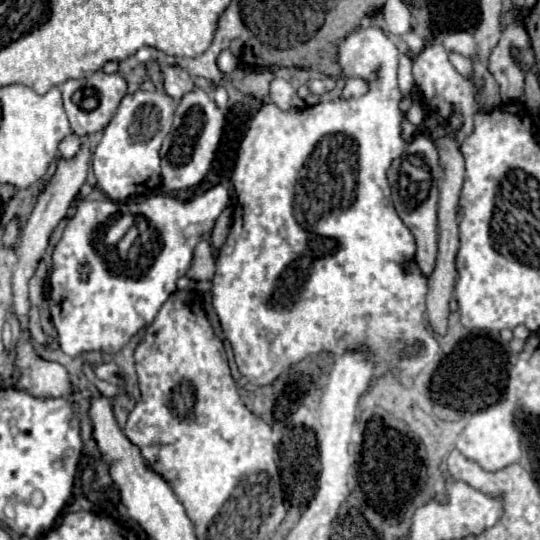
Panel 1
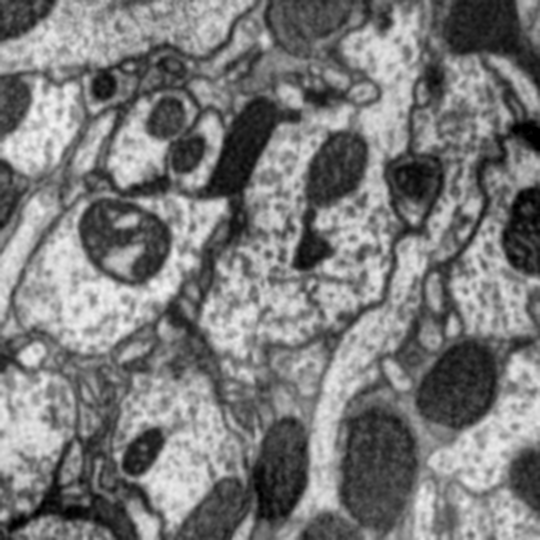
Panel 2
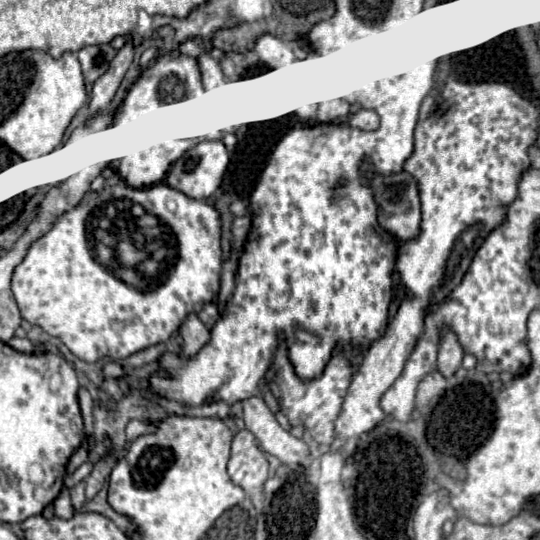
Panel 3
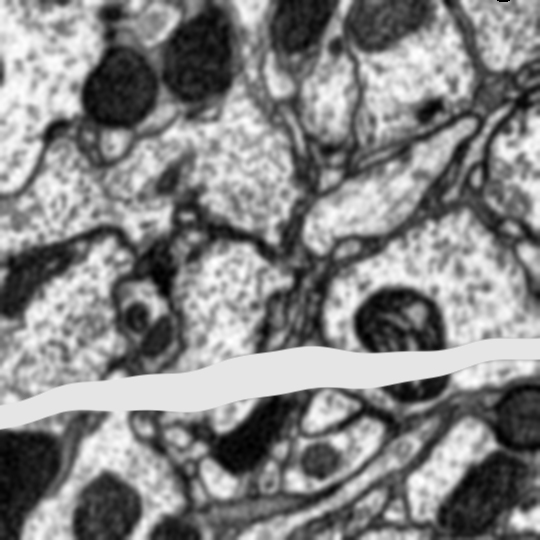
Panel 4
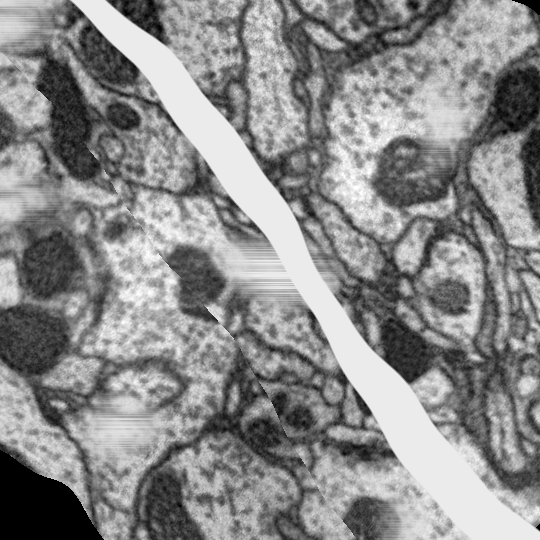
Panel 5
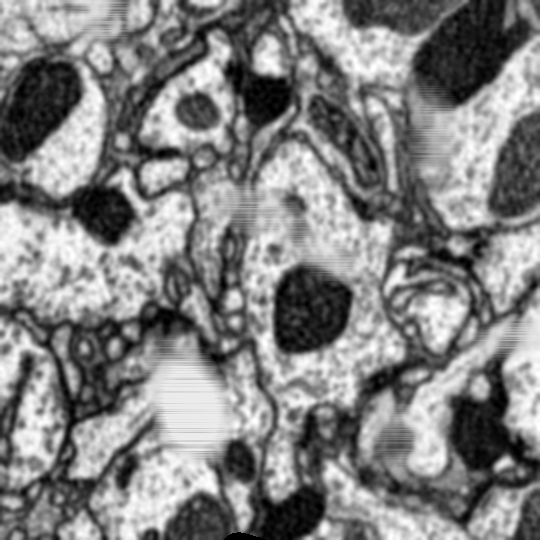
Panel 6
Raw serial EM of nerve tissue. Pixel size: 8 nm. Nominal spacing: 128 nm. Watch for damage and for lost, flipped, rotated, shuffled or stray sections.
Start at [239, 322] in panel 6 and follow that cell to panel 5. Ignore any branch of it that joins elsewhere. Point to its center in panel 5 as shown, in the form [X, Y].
[277, 120]

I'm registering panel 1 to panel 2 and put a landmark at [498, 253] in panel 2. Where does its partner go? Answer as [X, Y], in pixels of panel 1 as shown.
[494, 241]

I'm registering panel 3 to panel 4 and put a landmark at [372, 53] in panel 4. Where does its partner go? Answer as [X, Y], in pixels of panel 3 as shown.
[220, 510]

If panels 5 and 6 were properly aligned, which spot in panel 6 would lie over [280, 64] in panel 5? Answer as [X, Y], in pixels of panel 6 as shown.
[128, 391]

